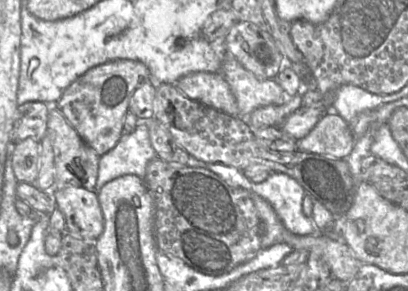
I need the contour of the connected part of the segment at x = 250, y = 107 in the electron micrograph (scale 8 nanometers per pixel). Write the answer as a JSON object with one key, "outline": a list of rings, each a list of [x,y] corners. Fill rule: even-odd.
{"outline":[[[225,50],[222,52],[220,73],[236,98],[240,118],[247,118],[260,107],[283,105],[292,98],[282,89],[276,79],[256,77]]]}

